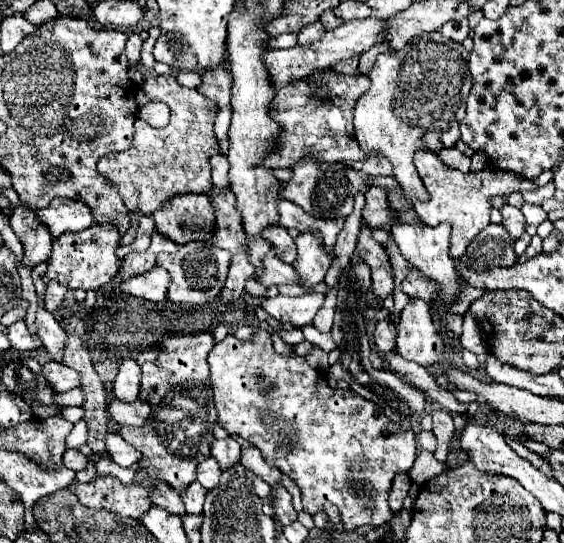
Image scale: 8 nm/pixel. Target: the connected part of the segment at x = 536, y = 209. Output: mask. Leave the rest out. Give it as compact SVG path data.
M525 203L521 207L523 215L525 215L525 221L527 221L527 233L529 235L535 235L537 233L537 225L547 221L547 213L539 207L539 205L531 205L531 203Z

